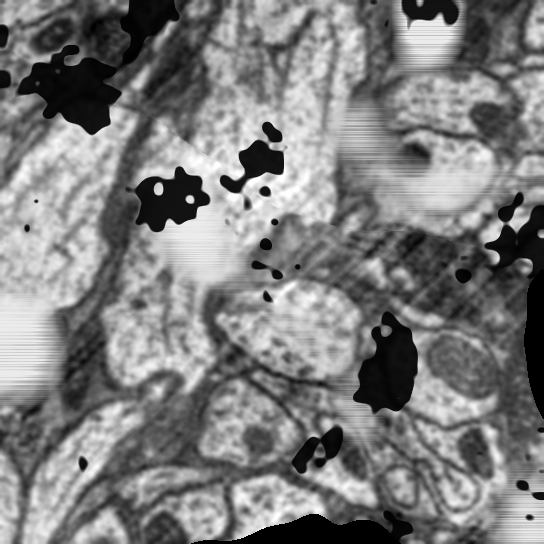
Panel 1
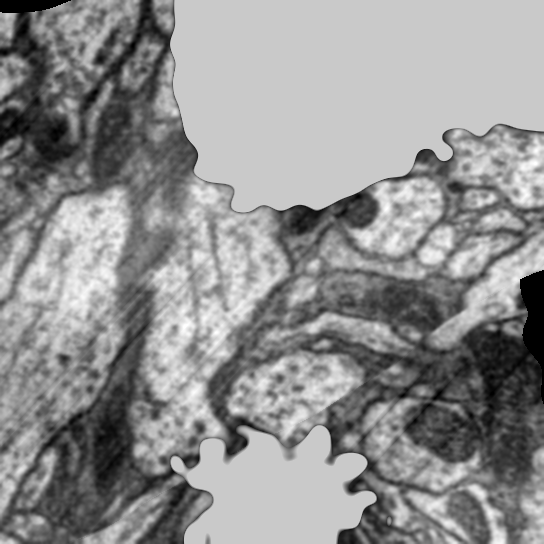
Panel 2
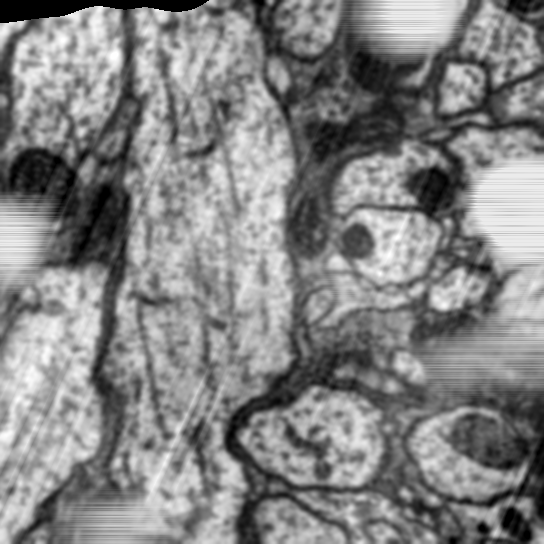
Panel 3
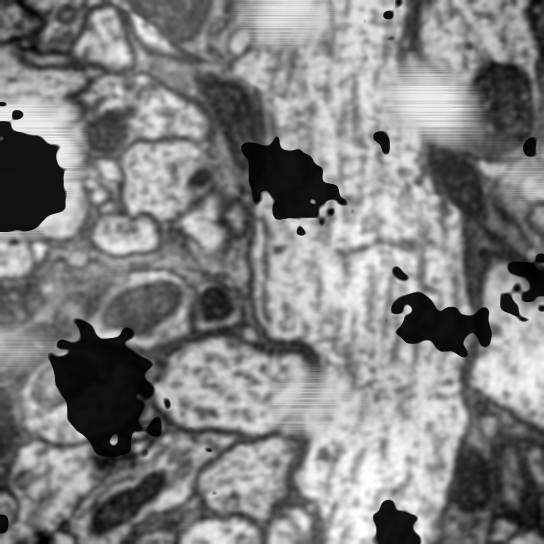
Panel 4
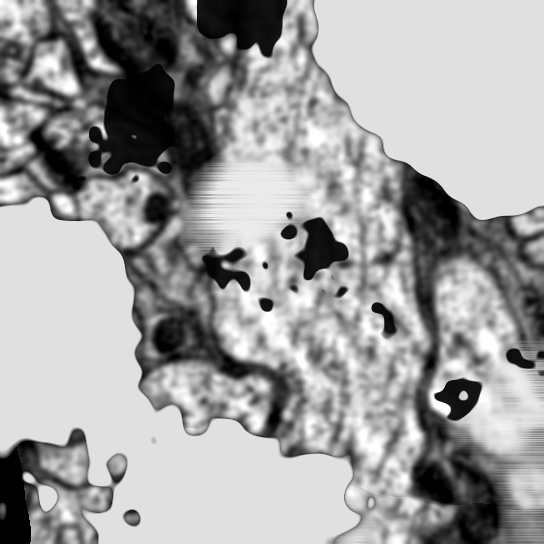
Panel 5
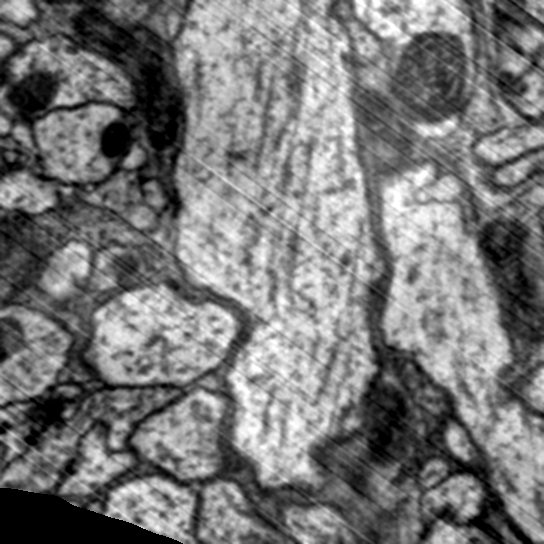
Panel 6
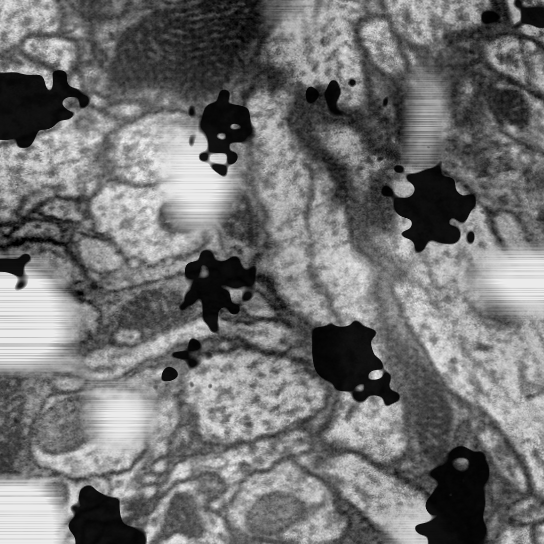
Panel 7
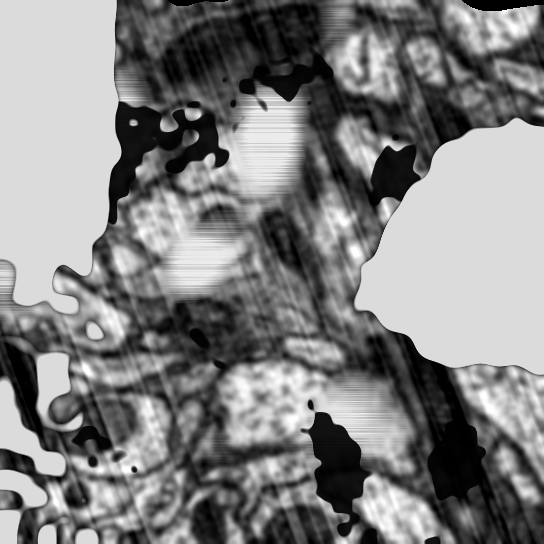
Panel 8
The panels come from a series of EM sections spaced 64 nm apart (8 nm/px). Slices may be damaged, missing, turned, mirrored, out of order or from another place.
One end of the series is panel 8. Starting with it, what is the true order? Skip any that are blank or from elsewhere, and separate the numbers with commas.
8, 7, 2, 1, 3, 6, 5, 4

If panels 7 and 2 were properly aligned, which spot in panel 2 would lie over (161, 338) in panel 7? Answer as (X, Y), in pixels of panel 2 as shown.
(378, 332)

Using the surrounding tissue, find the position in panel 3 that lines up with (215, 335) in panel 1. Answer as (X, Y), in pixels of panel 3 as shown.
(234, 457)

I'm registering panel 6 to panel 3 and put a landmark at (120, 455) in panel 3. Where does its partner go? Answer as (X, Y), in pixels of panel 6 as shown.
(363, 343)

